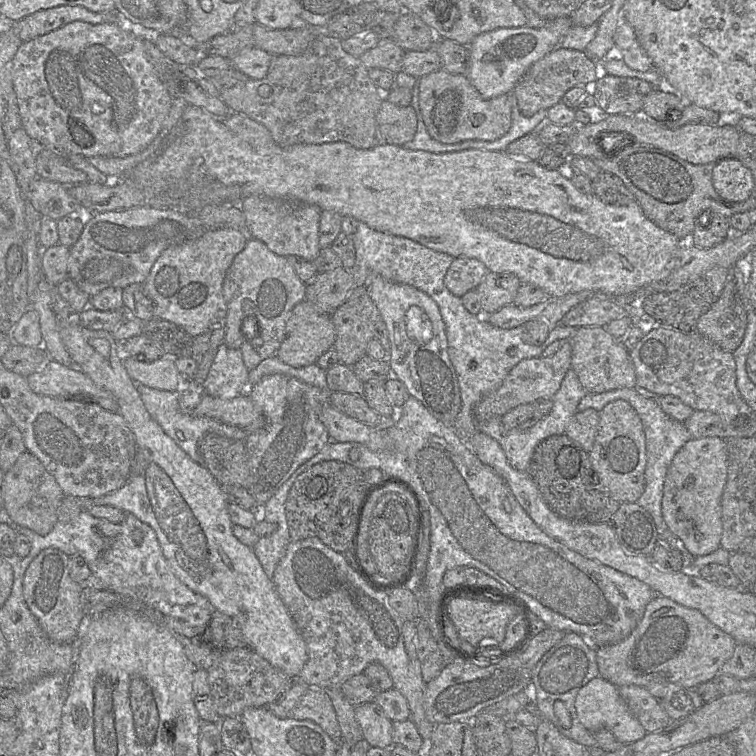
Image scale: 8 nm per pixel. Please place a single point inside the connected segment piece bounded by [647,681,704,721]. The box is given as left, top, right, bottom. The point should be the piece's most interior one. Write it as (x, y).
(677, 701)

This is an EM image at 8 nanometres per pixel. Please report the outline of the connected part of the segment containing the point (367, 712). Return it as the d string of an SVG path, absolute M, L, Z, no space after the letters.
M366 702L355 707L355 717L365 741L370 747L387 748L392 743L392 723L382 708L375 702Z

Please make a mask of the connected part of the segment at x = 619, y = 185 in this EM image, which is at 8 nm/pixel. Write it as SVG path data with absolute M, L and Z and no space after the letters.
M600 172L591 180L592 194L602 202L614 206L623 206L636 201L622 180L614 174Z

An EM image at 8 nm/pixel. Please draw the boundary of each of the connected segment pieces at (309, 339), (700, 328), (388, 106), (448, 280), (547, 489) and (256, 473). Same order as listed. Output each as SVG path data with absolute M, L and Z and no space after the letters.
M303 300L288 313L285 337L276 356L293 367L305 367L316 363L322 354L333 349L335 340L336 330L331 315Z
M729 276L719 298L710 310L699 318L696 333L721 350L733 353L743 341L747 315L736 284Z
M384 98L377 113L377 129L381 143L403 146L416 134L416 113L410 105L400 107Z
M456 258L449 266L444 283L457 297L474 290L489 271L486 266L474 258Z
M565 434L541 441L534 449L526 472L547 506L562 518L592 524L609 523L621 504L602 487L592 468L589 452Z
M286 374L264 376L247 388L245 394L249 395L265 418L265 425L248 432L245 439L252 474L252 485L247 490L255 499L257 507L263 507L300 465L331 441L320 420L321 407L329 402L330 393L329 389L320 389Z

